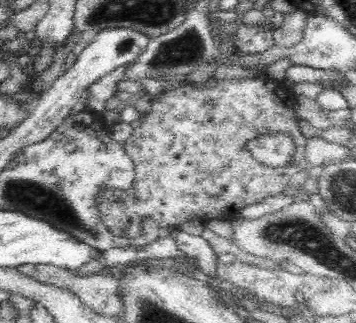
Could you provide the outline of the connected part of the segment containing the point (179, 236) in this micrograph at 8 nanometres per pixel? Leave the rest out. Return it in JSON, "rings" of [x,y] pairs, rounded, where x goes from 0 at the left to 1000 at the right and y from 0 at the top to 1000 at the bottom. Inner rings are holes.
{"rings":[[[489,700],[455,709],[452,728],[458,734],[480,728],[508,780],[548,802],[553,827],[567,845],[593,858],[610,851],[612,793],[601,783],[596,759],[573,734],[520,721]]]}

